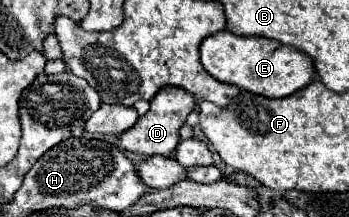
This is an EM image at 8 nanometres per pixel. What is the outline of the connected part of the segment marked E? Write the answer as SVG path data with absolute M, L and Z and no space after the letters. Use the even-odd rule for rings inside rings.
M218 31L200 43L200 57L204 69L218 81L234 83L246 91L272 99L292 95L306 87L314 77L310 57L290 45L282 45L266 37L238 37L230 31Z

